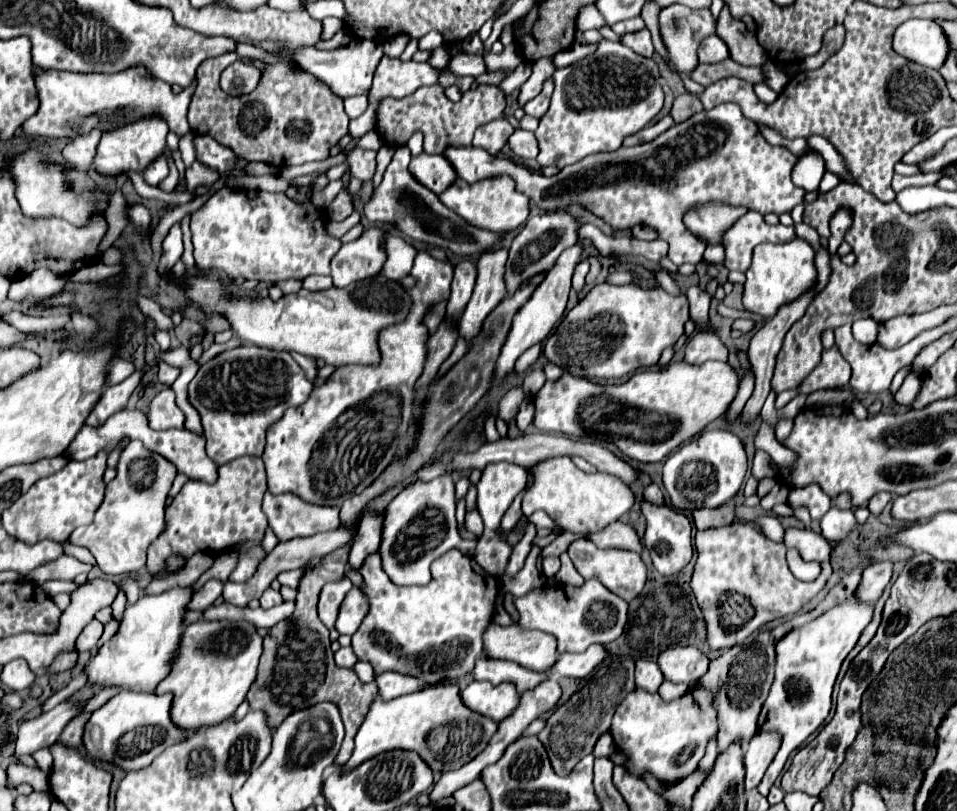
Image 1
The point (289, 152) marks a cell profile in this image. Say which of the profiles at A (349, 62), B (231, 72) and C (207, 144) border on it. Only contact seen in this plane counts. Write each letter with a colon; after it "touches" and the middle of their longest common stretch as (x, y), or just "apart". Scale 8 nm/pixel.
A: touches (324, 83)
B: touches (235, 95)
C: touches (219, 143)

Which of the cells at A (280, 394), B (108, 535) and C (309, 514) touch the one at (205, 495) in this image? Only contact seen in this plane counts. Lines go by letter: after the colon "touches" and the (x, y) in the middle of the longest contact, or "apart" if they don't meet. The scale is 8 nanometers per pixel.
A: touches (239, 457)
B: touches (159, 533)
C: touches (262, 510)

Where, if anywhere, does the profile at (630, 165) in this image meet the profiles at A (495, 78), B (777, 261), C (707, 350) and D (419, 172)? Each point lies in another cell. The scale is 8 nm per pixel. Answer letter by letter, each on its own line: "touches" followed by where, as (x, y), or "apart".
A: apart
B: apart
C: apart
D: touches (450, 164)

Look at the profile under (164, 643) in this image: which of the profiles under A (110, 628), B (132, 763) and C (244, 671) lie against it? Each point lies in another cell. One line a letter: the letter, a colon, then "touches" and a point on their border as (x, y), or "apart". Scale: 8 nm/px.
A: touches (110, 638)
B: touches (138, 691)
C: touches (173, 661)

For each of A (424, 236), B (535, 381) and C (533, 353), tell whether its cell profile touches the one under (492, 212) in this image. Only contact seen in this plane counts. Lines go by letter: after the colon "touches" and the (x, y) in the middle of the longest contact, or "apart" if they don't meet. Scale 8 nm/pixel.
A: touches (480, 227)
B: apart
C: apart

